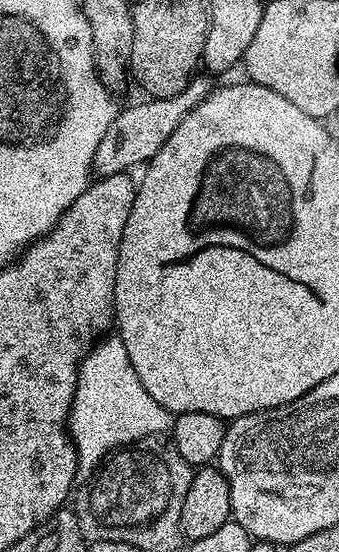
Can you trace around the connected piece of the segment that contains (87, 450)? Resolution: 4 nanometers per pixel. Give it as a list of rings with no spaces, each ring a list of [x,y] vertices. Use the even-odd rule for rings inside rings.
[[[117,336],[96,341],[79,366],[79,383],[69,419],[69,433],[79,457],[80,471],[90,471],[108,454],[124,446],[166,435],[172,425],[171,411],[157,404],[157,400],[145,392],[145,384],[137,380],[123,341]]]

